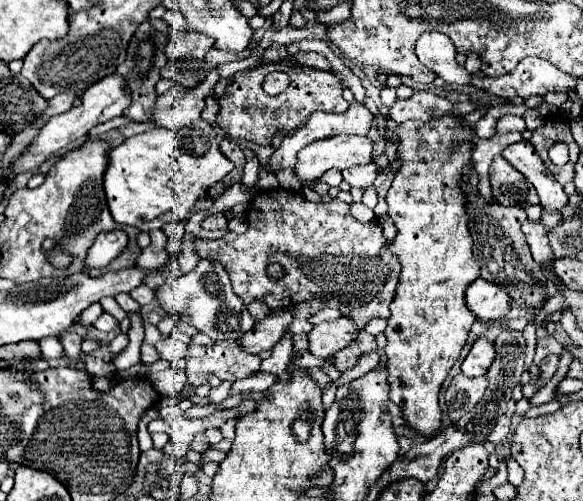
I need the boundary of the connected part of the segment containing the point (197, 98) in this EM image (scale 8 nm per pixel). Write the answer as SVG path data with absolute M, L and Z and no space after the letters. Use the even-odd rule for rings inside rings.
M215 67L197 87L187 91L171 89L167 95L161 95L155 105L155 123L171 131L179 131L199 121L201 113L205 111L205 99L207 95L213 93L217 81L219 81L219 71Z

